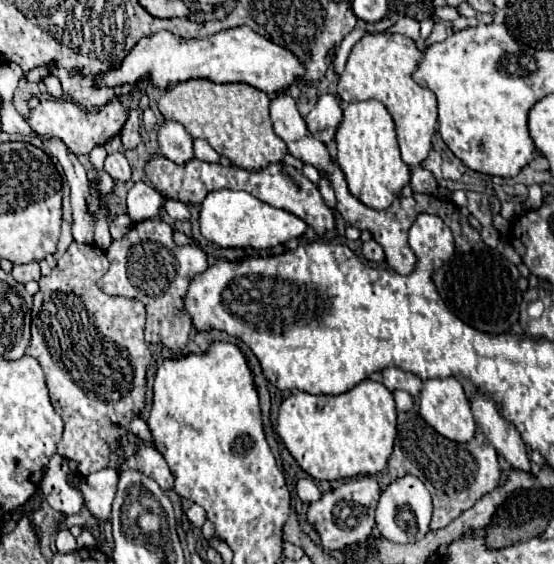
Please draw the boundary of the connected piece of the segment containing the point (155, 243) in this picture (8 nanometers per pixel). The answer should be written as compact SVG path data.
M159 217L155 219L147 219L147 221L141 221L141 223L135 223L127 235L123 239L117 239L117 241L111 241L109 249L107 249L107 257L109 257L109 271L97 281L99 289L107 295L121 295L121 297L131 297L131 299L139 299L145 309L147 309L147 325L145 325L145 341L147 343L163 343L167 345L173 353L183 353L185 347L187 347L187 341L189 341L189 335L191 335L191 321L189 321L189 315L185 313L185 293L187 293L187 287L191 283L191 279L197 275L197 273L203 273L207 269L207 255L195 247L195 245L189 245L189 247L179 247L175 245L173 241L173 229L161 221Z

